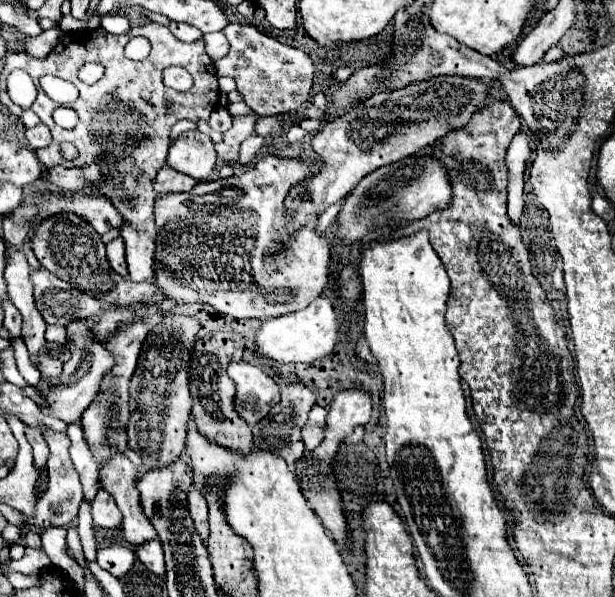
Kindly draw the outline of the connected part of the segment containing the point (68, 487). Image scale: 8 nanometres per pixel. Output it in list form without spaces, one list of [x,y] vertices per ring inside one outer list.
[[[43,429],[43,437],[49,445],[49,461],[47,461],[47,477],[49,477],[49,483],[47,483],[47,489],[45,493],[37,499],[35,503],[35,515],[25,515],[25,513],[19,513],[23,523],[27,527],[53,527],[53,525],[59,525],[59,527],[65,527],[73,521],[73,517],[77,517],[77,511],[79,511],[79,505],[83,501],[83,487],[81,487],[81,481],[79,481],[79,475],[73,467],[73,461],[69,457],[69,447],[71,447],[71,441],[67,437],[67,433],[51,433],[51,429]]]

